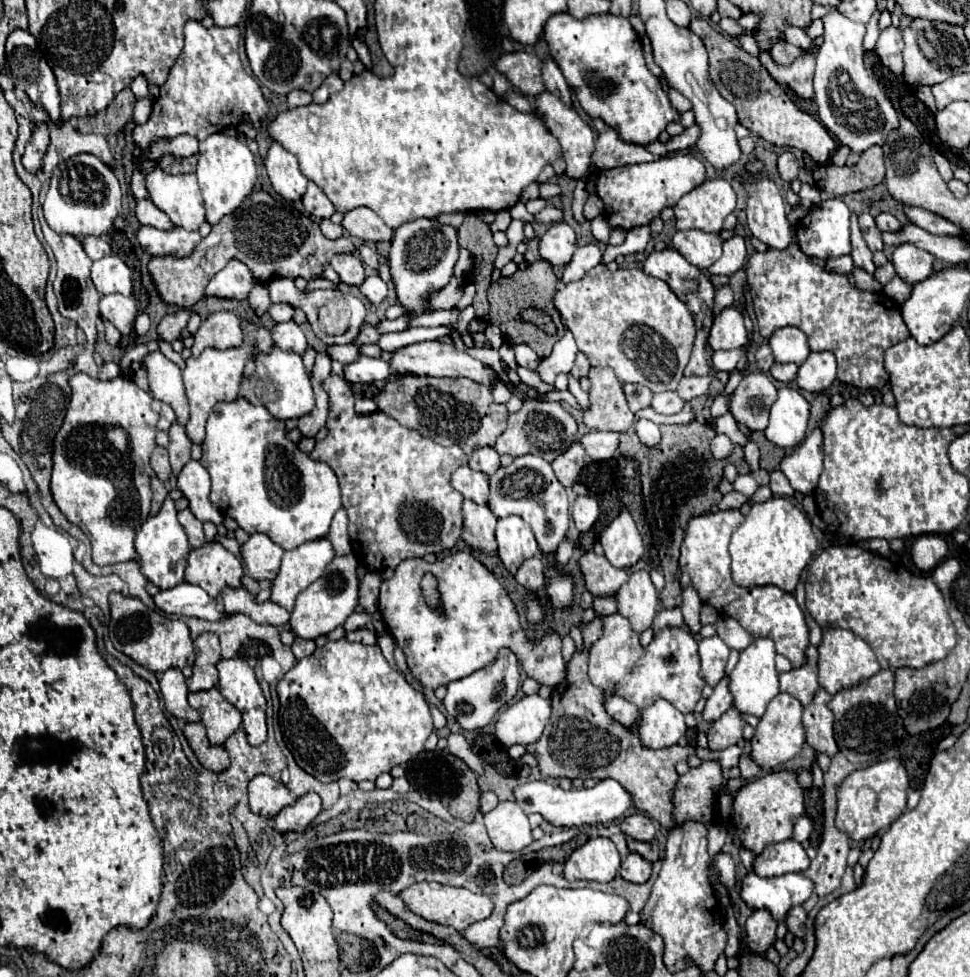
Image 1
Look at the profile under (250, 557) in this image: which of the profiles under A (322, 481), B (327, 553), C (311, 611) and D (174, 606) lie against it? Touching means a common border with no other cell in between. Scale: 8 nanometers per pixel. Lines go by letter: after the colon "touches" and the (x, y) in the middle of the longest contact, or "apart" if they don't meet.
A: touches (270, 538)
B: touches (280, 565)
C: apart
D: apart

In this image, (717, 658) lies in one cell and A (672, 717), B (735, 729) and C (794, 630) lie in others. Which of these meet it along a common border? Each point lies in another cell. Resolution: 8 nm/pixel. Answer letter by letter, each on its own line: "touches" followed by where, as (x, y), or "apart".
A: apart
B: apart
C: apart

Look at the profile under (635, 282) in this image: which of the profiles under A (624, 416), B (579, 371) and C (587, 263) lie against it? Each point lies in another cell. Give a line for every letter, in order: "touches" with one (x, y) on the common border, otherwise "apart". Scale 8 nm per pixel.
A: touches (612, 369)
B: touches (585, 356)
C: touches (583, 275)

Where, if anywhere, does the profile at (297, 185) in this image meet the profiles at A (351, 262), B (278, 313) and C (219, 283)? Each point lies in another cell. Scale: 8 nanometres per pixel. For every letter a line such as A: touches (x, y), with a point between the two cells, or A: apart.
A: apart
B: apart
C: apart

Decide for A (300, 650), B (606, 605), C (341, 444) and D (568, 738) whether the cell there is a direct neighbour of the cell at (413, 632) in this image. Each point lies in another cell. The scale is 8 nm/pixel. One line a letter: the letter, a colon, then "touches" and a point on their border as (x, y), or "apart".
A: apart
B: apart
C: touches (408, 558)
D: touches (563, 679)

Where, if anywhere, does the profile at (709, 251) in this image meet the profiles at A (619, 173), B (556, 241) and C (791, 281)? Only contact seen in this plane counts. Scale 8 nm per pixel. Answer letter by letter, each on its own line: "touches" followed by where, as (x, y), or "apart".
A: apart
B: apart
C: apart

